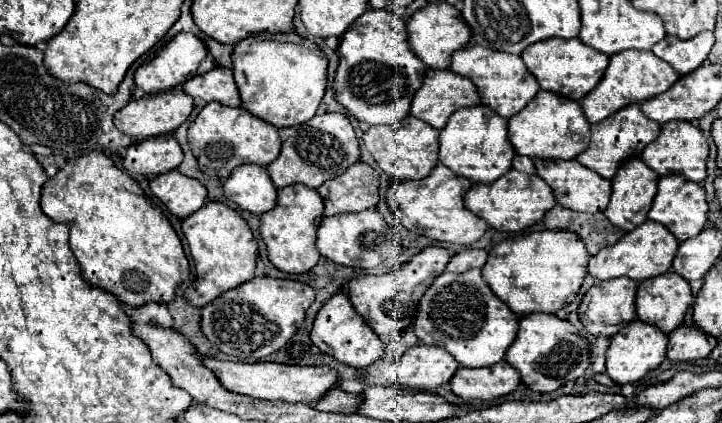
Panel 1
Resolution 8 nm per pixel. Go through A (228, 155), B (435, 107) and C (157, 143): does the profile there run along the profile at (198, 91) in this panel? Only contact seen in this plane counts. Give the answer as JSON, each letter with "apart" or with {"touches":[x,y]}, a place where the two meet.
{"A":{"touches":[224,105]},"B":"apart","C":"apart"}

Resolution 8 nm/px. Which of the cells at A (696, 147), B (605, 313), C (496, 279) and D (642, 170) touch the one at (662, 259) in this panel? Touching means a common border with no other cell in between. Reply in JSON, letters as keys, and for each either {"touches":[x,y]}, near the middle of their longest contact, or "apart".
{"A":"apart","B":{"touches":[618,278]},"C":{"touches":[587,263]},"D":{"touches":[637,225]}}

